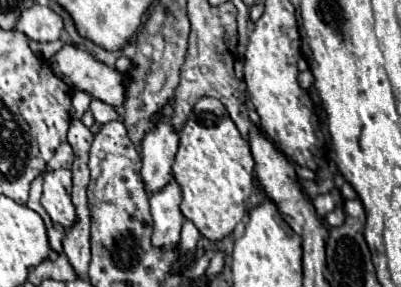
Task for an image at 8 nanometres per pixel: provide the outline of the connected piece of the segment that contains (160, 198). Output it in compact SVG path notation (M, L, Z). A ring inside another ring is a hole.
M171 179L161 191L149 193L151 215L153 215L153 245L157 247L175 247L179 243L179 233L183 225L183 215L179 209L181 187Z

